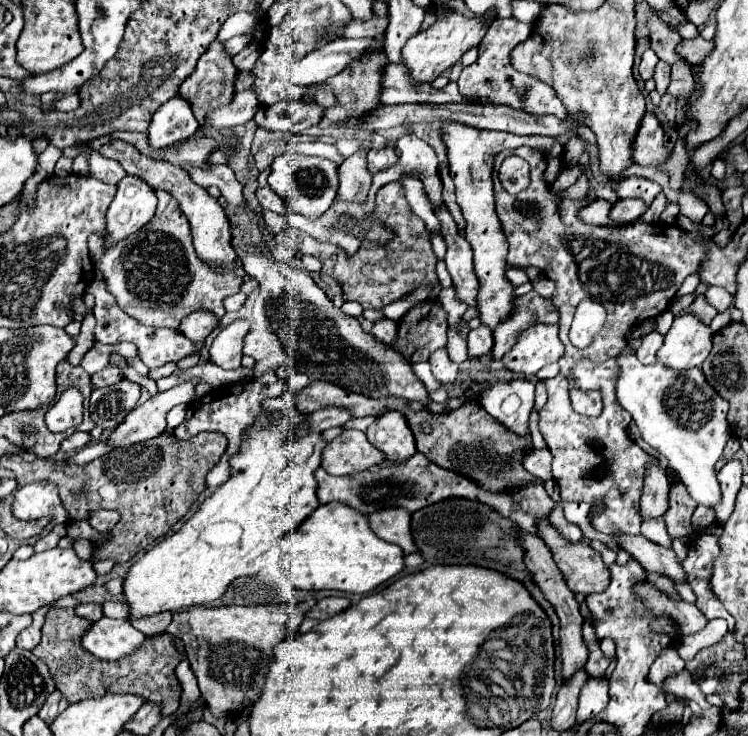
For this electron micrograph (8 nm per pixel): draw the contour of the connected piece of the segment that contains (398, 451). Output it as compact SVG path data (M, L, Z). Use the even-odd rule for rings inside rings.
M397 411L375 419L367 429L367 439L385 455L387 461L405 461L417 453L413 433L405 423L405 417Z

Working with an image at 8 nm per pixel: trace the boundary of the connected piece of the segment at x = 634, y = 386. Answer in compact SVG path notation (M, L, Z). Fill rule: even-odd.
M629 345L617 355L617 367L617 403L631 413L641 437L669 459L669 469L677 473L689 495L701 505L715 507L721 501L715 463L731 437L729 423L725 423L729 403L705 383L701 369L695 367L685 375L677 375L677 371L669 371L659 363L641 365Z

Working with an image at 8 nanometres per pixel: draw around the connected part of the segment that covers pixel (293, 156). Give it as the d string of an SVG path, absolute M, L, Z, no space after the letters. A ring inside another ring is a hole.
M287 151L275 157L271 165L271 173L269 173L269 187L279 197L285 199L287 211L303 215L311 221L321 217L331 207L337 195L337 183L339 183L337 165L333 161L323 159L323 157L307 157L307 155L299 155L293 151Z

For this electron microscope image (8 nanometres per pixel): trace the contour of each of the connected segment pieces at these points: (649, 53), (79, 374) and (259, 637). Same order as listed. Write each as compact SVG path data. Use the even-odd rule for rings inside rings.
M647 49L647 51L643 53L641 65L639 65L639 75L641 75L643 81L647 81L647 79L653 77L653 71L655 71L655 63L657 63L657 61L659 61L659 57L655 55L653 49Z
M63 361L57 367L57 391L65 391L69 387L77 387L85 397L85 407L89 405L91 387L89 387L89 375L81 367L71 367L67 361Z
M315 601L299 605L253 605L253 607L191 607L173 613L165 633L185 643L187 659L197 677L201 695L215 717L229 715L253 703L265 681L267 661L273 647L289 635L287 617L291 609L309 611Z

